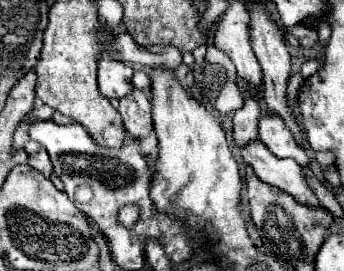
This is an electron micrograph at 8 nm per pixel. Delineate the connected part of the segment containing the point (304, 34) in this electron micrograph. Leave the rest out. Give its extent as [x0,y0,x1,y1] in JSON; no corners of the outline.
[285,25,317,47]

